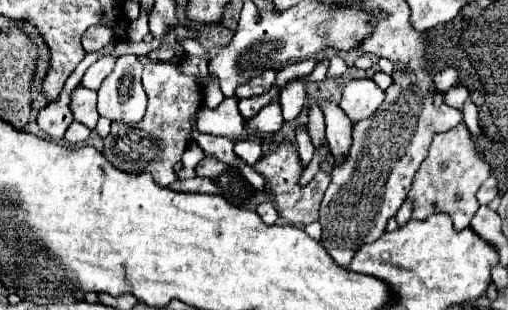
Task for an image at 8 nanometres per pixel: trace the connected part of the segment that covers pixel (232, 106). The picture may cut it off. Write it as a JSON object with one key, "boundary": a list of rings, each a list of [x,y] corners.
{"boundary":[[[224,97],[216,109],[202,107],[196,117],[196,127],[200,133],[224,135],[234,141],[248,139],[248,133],[242,127],[242,115],[238,111],[238,97]]]}

